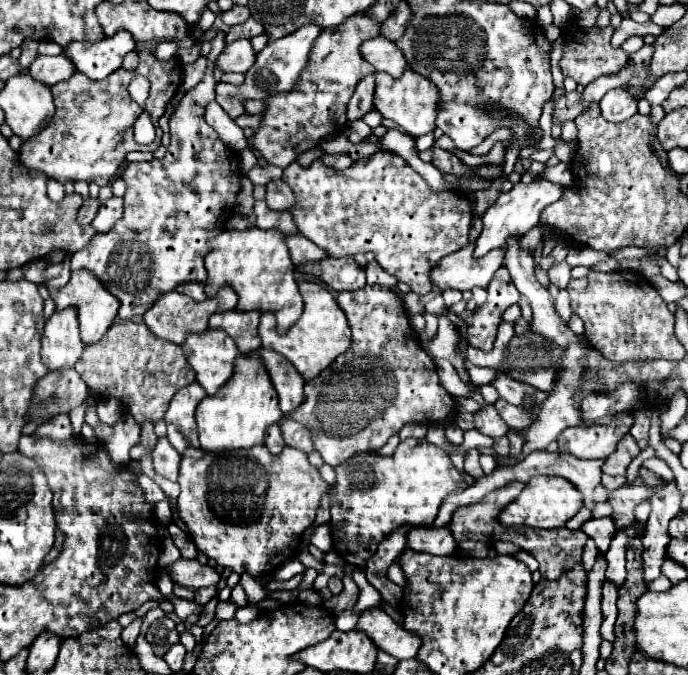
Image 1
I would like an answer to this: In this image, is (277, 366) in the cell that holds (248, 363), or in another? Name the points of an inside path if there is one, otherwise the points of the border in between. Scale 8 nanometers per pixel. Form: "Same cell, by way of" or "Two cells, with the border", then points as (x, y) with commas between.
Two cells, with the border (255, 353), (266, 367), (270, 380), (276, 389), (279, 407), (284, 416)

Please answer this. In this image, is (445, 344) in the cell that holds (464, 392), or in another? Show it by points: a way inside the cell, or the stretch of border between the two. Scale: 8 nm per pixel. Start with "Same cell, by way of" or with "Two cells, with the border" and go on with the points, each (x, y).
Two cells, with the border (435, 361), (439, 359), (449, 360), (462, 377), (462, 380), (473, 391)

